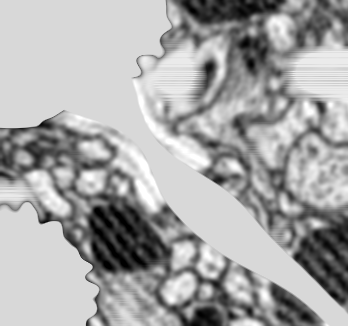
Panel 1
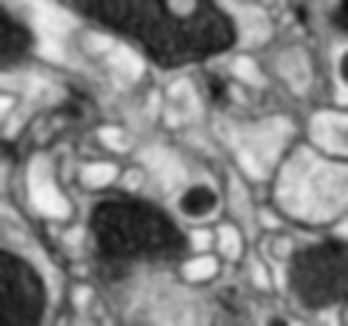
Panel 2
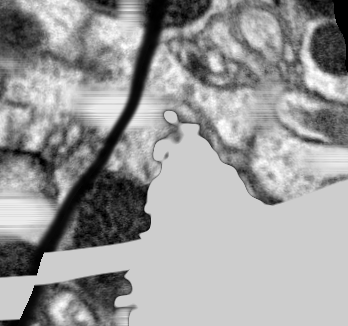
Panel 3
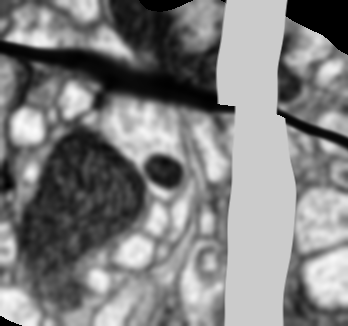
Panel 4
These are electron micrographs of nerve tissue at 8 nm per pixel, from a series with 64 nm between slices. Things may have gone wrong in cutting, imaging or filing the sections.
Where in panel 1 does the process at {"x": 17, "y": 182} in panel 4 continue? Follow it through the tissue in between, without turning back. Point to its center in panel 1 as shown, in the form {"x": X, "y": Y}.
{"x": 123, "y": 259}

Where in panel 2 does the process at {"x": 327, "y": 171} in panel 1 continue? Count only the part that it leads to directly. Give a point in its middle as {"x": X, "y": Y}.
{"x": 316, "y": 192}

